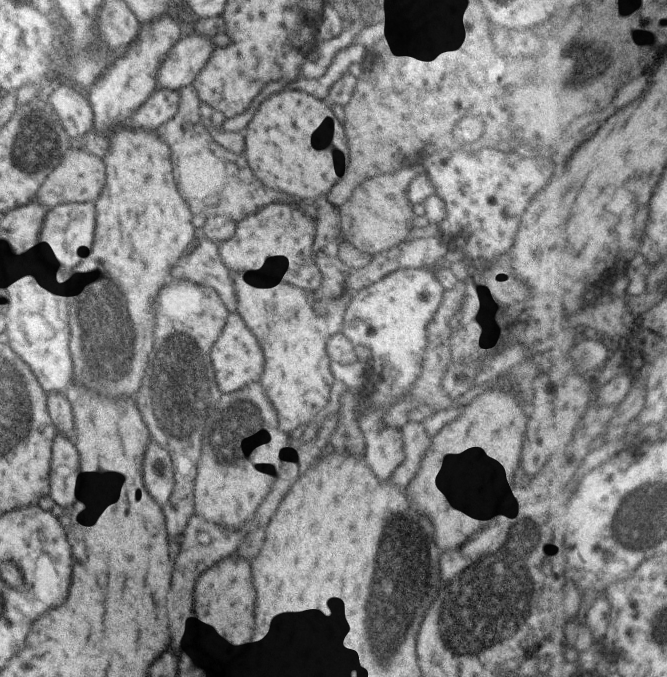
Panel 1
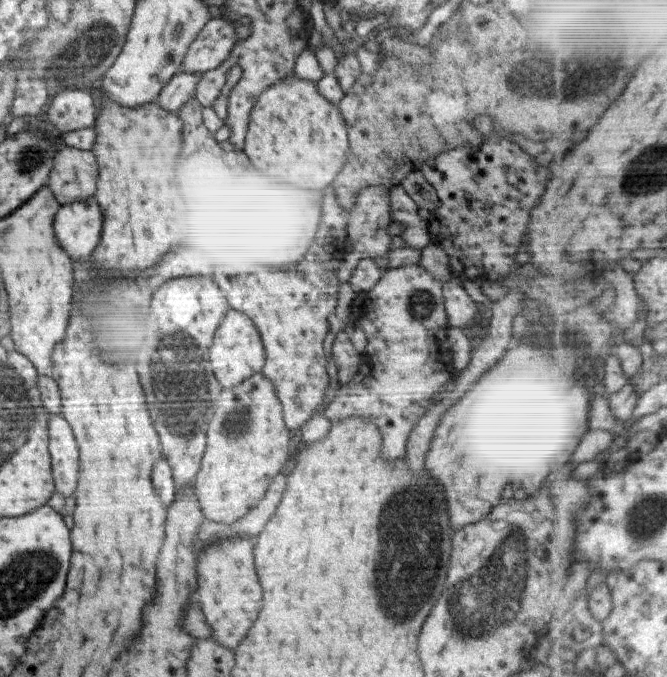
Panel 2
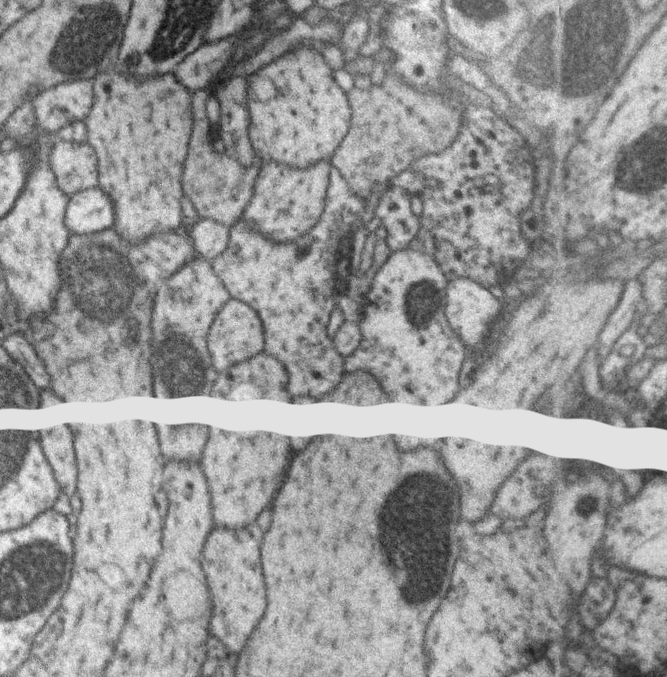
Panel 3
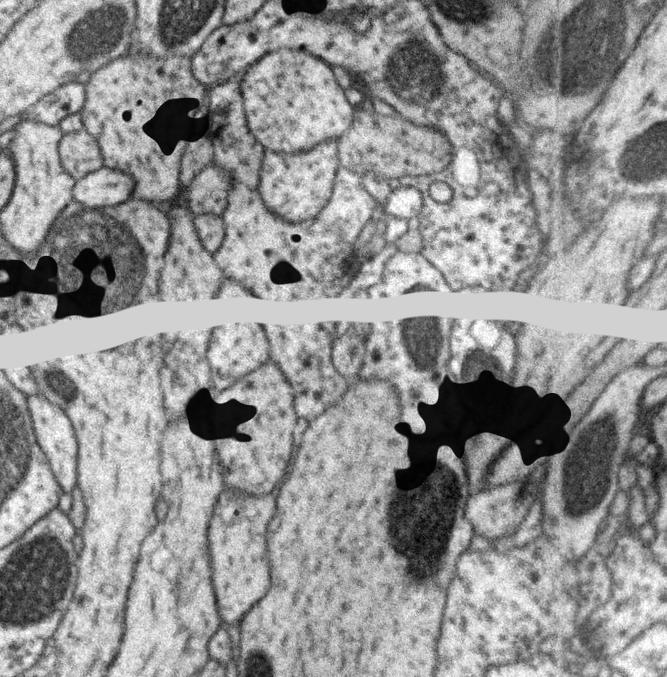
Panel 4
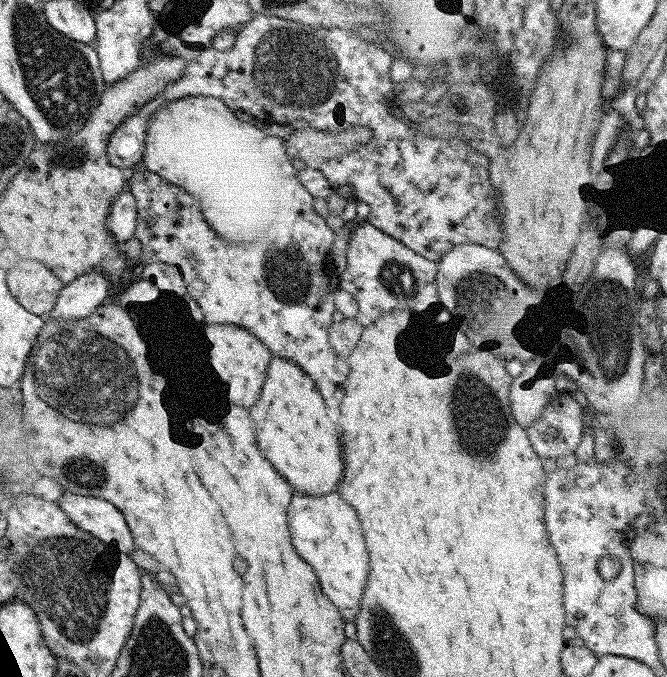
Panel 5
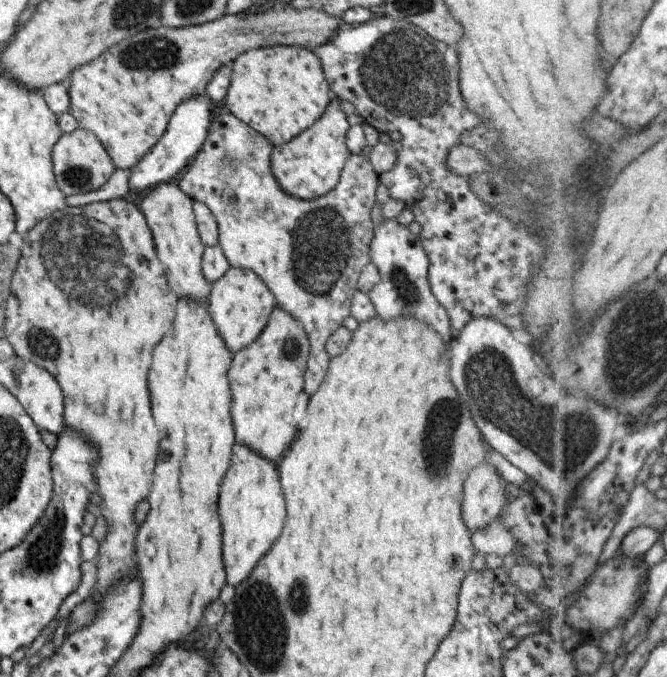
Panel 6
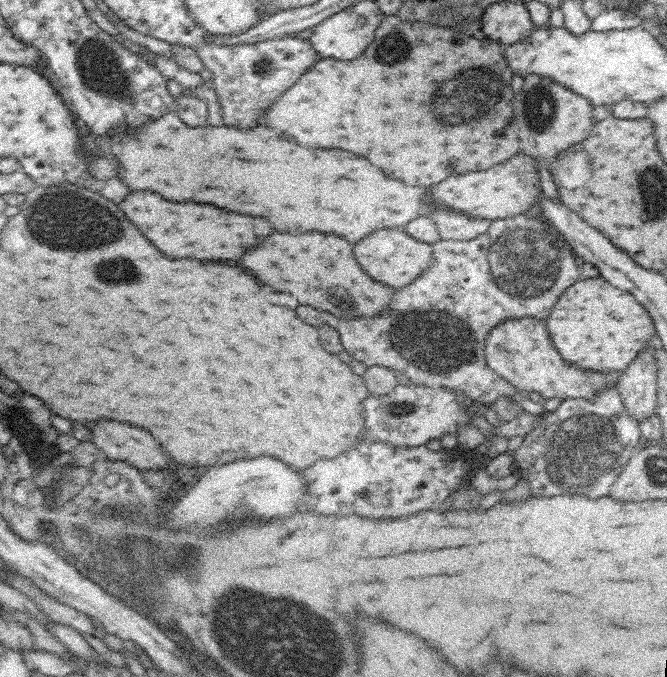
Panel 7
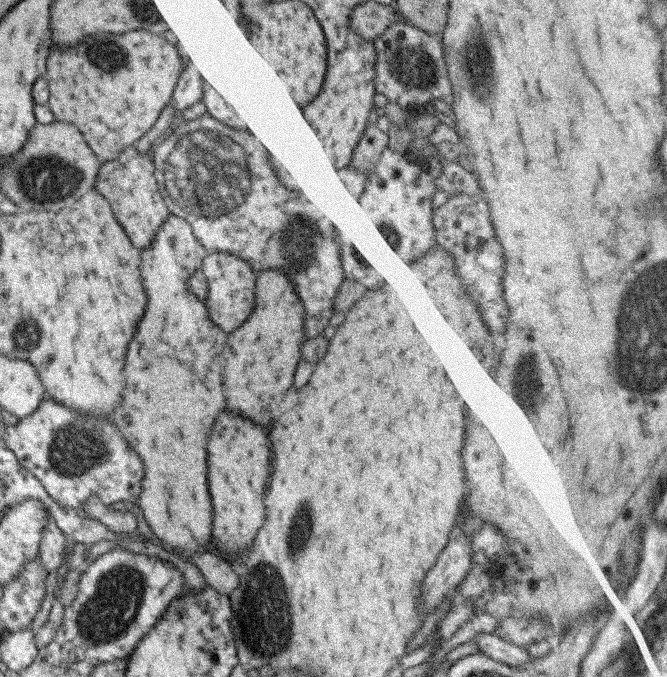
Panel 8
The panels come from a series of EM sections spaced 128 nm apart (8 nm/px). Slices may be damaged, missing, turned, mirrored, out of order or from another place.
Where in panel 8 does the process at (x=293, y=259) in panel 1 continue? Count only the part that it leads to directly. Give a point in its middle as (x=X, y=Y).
(x=334, y=123)

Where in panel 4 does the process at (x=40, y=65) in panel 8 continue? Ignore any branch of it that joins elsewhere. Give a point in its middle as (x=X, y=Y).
(x=43, y=189)

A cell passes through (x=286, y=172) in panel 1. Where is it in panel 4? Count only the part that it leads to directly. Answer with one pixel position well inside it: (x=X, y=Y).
(x=291, y=99)

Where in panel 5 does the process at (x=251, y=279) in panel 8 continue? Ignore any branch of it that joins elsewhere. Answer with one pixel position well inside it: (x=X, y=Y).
(x=241, y=363)

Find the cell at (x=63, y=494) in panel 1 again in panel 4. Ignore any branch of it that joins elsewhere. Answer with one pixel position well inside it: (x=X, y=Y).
(x=55, y=434)

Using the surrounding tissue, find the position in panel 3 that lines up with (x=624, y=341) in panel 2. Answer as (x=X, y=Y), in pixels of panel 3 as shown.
(x=624, y=327)

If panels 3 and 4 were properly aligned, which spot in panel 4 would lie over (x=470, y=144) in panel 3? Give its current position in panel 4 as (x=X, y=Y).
(x=470, y=151)

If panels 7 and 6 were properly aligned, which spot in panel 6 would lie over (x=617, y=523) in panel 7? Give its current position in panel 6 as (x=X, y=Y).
(x=465, y=27)

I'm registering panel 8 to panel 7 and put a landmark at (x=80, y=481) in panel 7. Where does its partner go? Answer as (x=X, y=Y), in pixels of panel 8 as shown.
(x=513, y=567)

